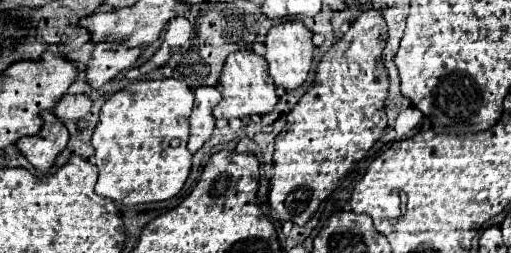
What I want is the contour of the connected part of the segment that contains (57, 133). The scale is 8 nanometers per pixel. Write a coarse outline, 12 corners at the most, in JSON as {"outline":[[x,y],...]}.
{"outline":[[53,112],[17,148],[41,174],[65,150],[69,132]]}

